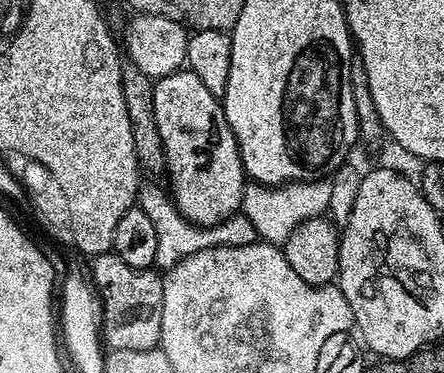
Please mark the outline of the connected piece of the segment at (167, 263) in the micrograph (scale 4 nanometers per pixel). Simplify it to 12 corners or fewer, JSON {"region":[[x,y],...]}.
{"region":[[148,179],[138,207],[158,234],[156,265],[179,261],[219,245],[258,240],[240,211],[220,225],[201,227],[176,202]]}

